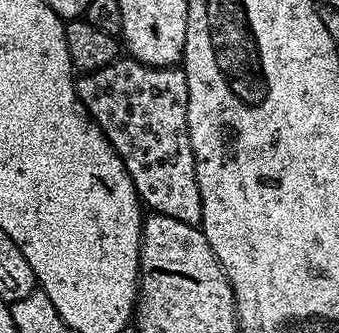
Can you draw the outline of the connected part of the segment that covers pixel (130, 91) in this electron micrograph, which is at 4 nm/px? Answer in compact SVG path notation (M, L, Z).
M119 57L99 71L82 74L77 79L77 96L89 112L90 120L101 128L101 132L109 138L109 144L123 161L142 204L150 212L175 217L175 221L200 224L201 198L197 184L197 166L187 125L189 90L184 70L180 66L148 67L138 59Z

